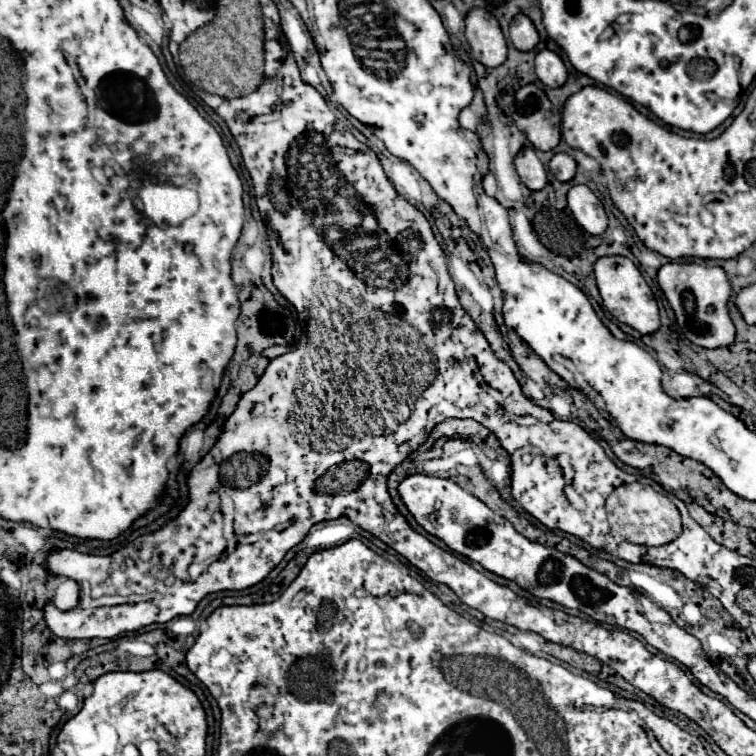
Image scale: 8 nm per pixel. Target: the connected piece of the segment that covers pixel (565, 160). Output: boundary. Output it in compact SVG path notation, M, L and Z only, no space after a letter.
M563 152L555 154L555 156L551 158L551 162L549 162L549 170L551 170L553 176L555 176L557 180L561 180L561 182L569 182L569 180L575 176L575 168L577 168L575 160L573 160L569 154L563 154Z

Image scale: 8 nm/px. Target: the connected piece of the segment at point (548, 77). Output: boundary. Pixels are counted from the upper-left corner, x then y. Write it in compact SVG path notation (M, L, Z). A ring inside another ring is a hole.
M541 50L537 54L535 70L537 70L537 78L549 88L559 88L567 80L567 68L565 68L561 56L557 56L551 50Z

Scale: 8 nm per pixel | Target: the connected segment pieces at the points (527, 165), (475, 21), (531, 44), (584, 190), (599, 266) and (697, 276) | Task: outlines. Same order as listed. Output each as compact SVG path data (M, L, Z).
M533 148L519 150L519 154L515 156L515 168L517 168L517 174L519 174L521 182L529 190L541 190L545 186L547 174L545 174L545 168L543 168L543 164L537 158Z
M483 8L471 10L467 14L465 36L471 46L471 58L483 66L501 66L507 60L507 40L491 12Z
M519 14L513 18L509 26L509 38L517 50L533 50L539 42L539 34L533 22L529 20L529 16L525 14Z
M573 186L567 194L569 208L575 220L589 234L603 234L607 230L607 214L599 198L587 186Z
M603 256L593 266L597 288L603 298L603 306L619 320L629 324L641 334L653 334L659 328L659 308L651 288L641 276L639 268L625 256Z
M667 262L661 266L657 282L669 300L677 324L683 330L685 338L701 348L721 348L729 346L735 340L735 326L727 314L727 302L731 296L731 284L723 268L709 268L703 264L677 264Z

